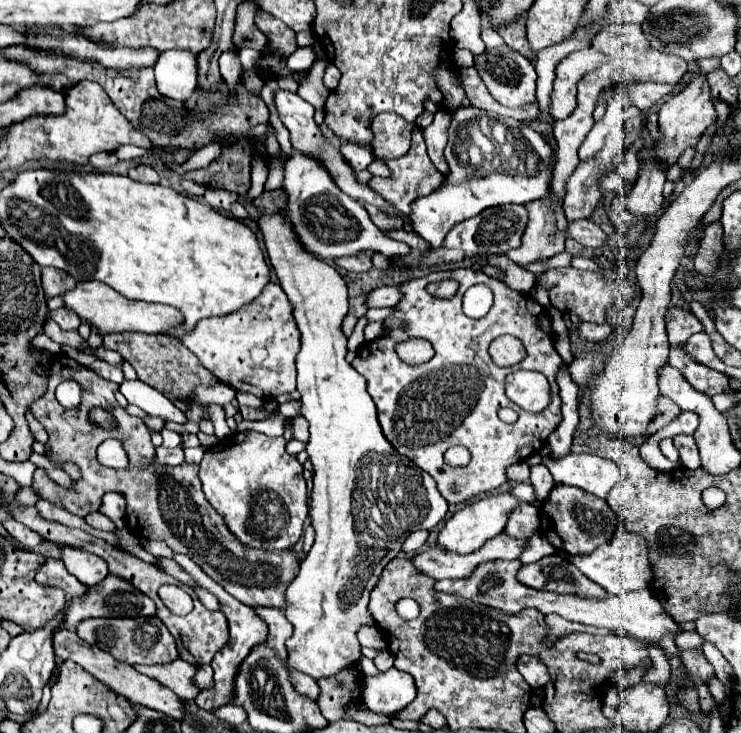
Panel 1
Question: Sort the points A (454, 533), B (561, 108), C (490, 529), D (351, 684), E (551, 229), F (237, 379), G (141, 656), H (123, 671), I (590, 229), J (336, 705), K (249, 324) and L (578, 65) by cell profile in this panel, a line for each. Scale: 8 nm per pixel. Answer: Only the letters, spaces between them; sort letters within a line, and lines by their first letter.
A C
B L
D J
E
F K
G
H
I

